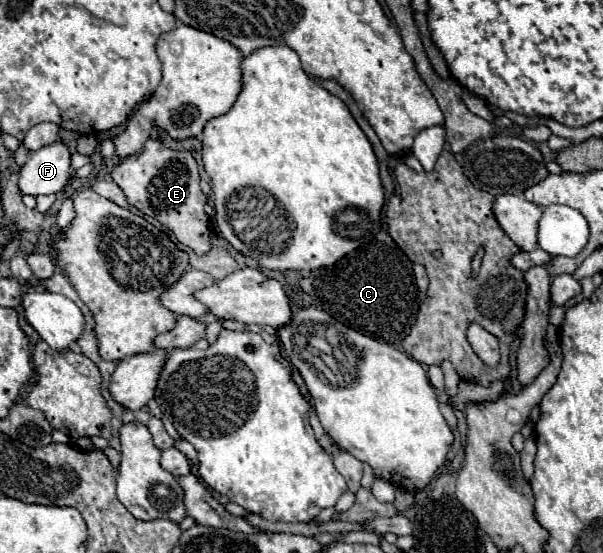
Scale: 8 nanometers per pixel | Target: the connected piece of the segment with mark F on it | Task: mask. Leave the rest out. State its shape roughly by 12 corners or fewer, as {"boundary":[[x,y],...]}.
{"boundary":[[57,140],[29,154],[21,194],[57,194],[71,150]]}

